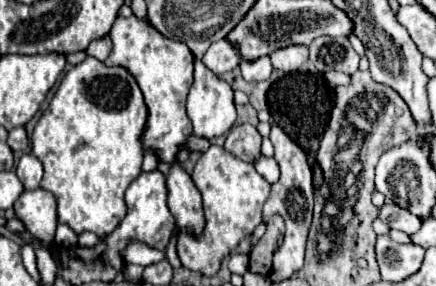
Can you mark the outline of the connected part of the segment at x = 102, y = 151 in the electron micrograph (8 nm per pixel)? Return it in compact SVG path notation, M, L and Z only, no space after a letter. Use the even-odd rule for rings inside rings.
M86 57L86 61L68 71L62 79L48 109L34 127L32 155L44 165L40 187L56 197L58 221L68 225L76 235L90 231L98 237L106 237L126 217L124 191L142 171L144 145L140 137L144 135L146 119L148 109L144 105L144 95L140 93L136 79L124 67L108 67L94 57Z

